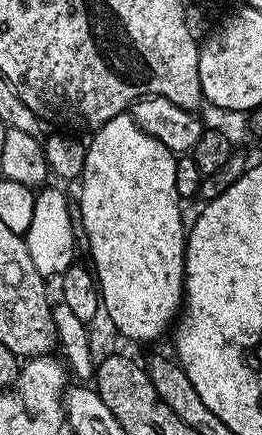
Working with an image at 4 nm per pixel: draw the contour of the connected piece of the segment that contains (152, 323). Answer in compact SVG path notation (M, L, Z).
M125 112L116 118L111 118L106 125L91 135L92 143L87 143L84 151L84 172L82 183L84 182L84 192L80 196L80 222L84 225L84 234L88 237L88 246L92 249L91 269L94 271L95 279L99 285L100 301L103 313L108 313L110 321L116 325L116 330L120 334L125 334L128 338L133 338L136 342L152 342L155 338L160 338L164 333L169 333L170 327L177 321L178 311L184 301L184 248L186 245L186 222L180 219L180 206L182 199L176 194L174 188L174 168L176 167L177 155L166 148L154 136L142 132L136 126L136 121L131 113Z

